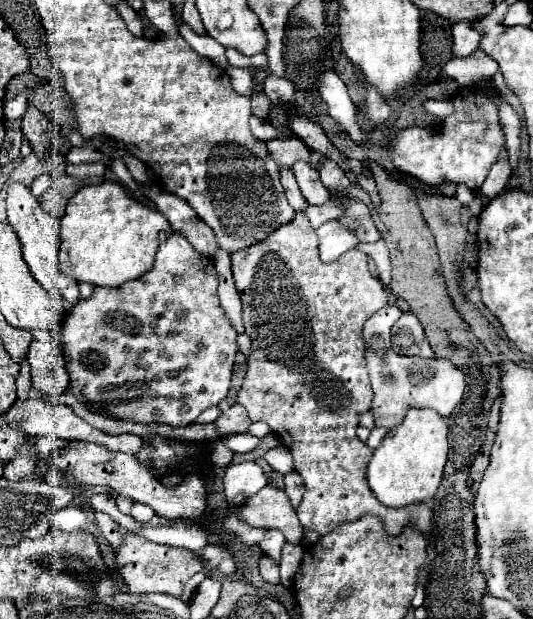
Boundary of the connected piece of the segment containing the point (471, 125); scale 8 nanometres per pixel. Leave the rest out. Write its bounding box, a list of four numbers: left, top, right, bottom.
[390,90,504,190]

